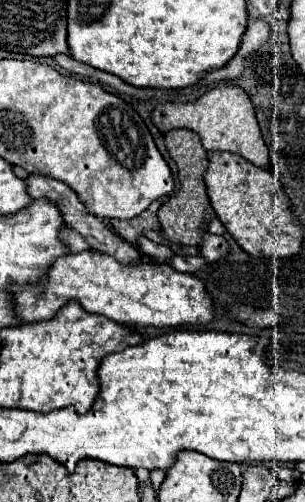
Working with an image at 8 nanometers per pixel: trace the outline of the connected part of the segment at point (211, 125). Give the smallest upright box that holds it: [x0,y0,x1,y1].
[152,85,270,167]

